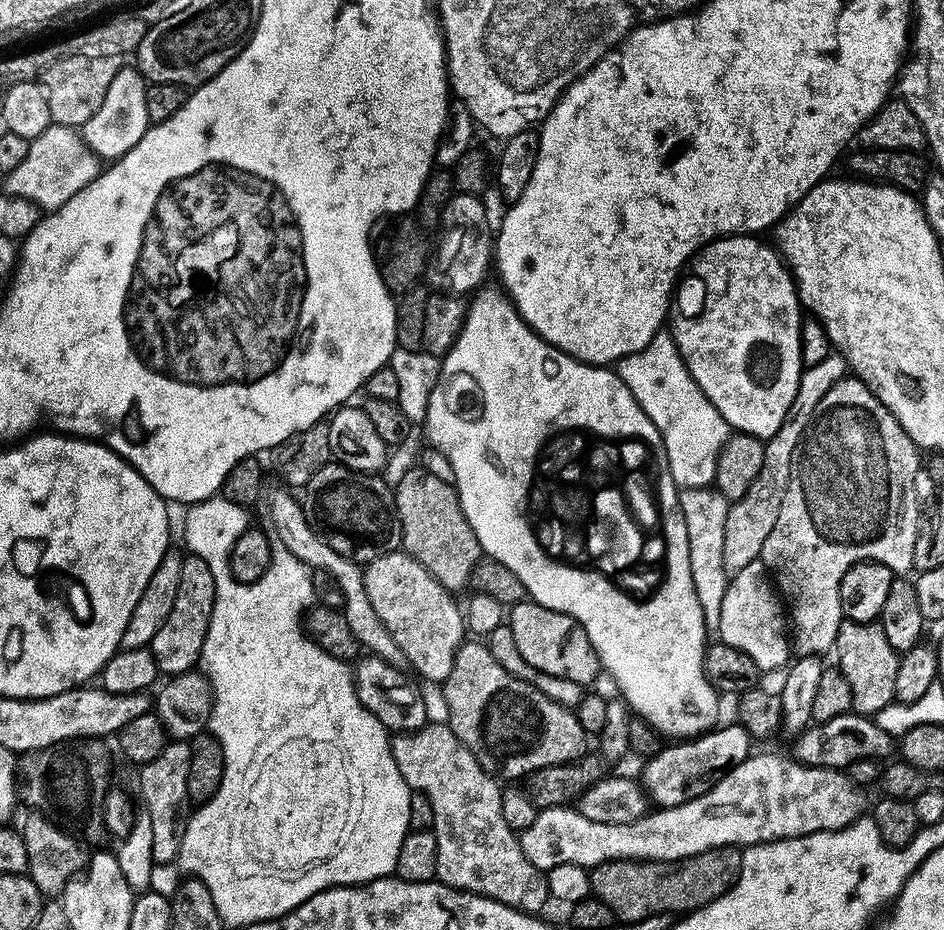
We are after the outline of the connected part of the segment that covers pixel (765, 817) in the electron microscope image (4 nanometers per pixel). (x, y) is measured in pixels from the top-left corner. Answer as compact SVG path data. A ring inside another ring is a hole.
M758 752L749 754L738 766L729 768L706 794L682 802L682 806L649 811L640 820L627 822L626 825L594 822L572 806L541 808L529 828L519 833L522 854L526 854L535 868L541 870L567 864L577 864L591 870L611 860L681 860L711 848L769 844L775 840L789 840L815 832L833 832L847 828L865 815L860 788L848 777L847 771L838 768L808 768L787 755L784 757L775 756L772 752Z

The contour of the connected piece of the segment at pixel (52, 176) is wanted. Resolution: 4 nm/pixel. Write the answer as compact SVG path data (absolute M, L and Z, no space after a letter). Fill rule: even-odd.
M52 123L49 128L42 130L42 134L38 134L38 138L34 138L31 142L30 154L26 154L26 158L13 172L7 173L3 177L3 191L9 196L17 196L32 204L37 204L42 210L55 210L66 202L70 202L70 198L74 198L74 194L78 194L78 190L85 188L102 171L101 161L88 149L88 145L84 143L83 135L76 128Z

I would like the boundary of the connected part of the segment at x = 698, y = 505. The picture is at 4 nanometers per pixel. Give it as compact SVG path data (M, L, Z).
M685 488L680 492L679 506L686 520L689 539L690 570L694 578L695 593L702 606L704 626L710 632L719 631L722 599L728 589L729 577L722 566L723 539L725 537L726 514L730 502L715 488Z

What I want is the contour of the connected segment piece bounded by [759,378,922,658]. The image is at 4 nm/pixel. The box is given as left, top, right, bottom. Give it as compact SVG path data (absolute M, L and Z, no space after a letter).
M845 378L826 392L826 398L822 398L820 405L816 407L816 415L812 417L812 422L808 425L800 447L794 454L790 466L790 486L786 486L786 498L782 498L782 510L778 510L778 522L774 522L774 530L770 530L770 538L766 538L766 546L762 546L759 558L774 577L775 587L786 605L786 612L790 617L790 636L794 641L795 651L797 648L801 657L820 658L823 657L823 652L831 653L835 649L840 624L846 618L842 610L842 594L840 593L842 578L846 570L850 570L855 564L875 562L884 564L894 574L908 574L913 571L915 542L922 537L922 518L920 522L922 505L914 490L914 478L920 471L922 471L921 449L917 448L913 440L908 437L906 430L902 430L894 414L890 414L890 410L886 410L886 406L878 402L876 395L861 380Z

